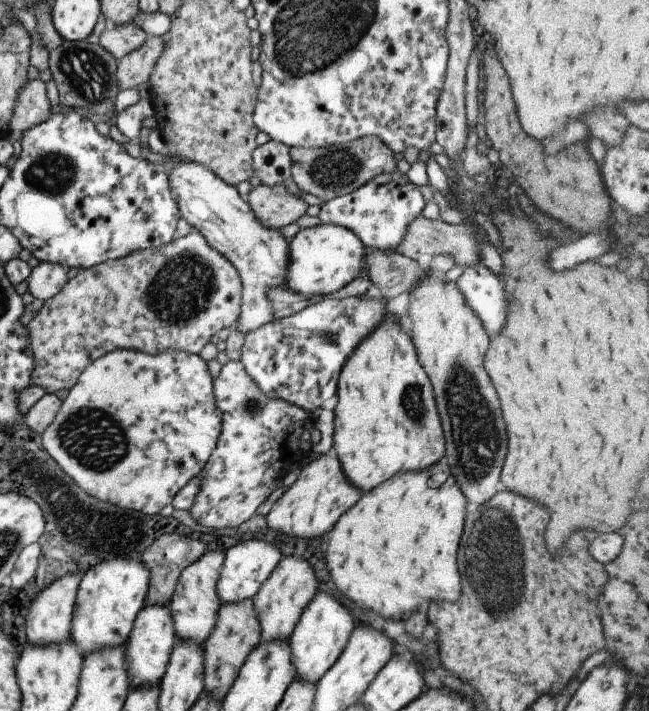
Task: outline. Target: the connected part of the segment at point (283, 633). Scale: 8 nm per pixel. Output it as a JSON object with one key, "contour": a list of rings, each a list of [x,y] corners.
{"contour":[[[294,555],[283,556],[271,574],[261,583],[252,600],[261,627],[260,641],[287,638],[303,612],[303,608],[307,606],[320,586],[313,567],[306,558]]]}

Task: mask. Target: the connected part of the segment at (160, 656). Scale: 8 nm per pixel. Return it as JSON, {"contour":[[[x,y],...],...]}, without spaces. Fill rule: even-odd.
{"contour":[[[168,602],[165,605],[147,605],[141,607],[136,614],[128,639],[126,640],[126,671],[130,680],[130,689],[133,687],[148,687],[155,683],[160,684],[167,666],[169,653],[176,642],[172,616]]]}

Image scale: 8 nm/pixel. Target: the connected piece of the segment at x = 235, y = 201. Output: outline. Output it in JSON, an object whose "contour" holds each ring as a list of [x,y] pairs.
{"contour":[[[166,151],[164,153],[167,154],[167,160],[163,166],[167,168],[170,193],[176,202],[181,218],[185,219],[189,226],[196,230],[213,250],[221,253],[225,260],[228,260],[233,265],[233,268],[239,275],[242,295],[238,314],[239,329],[237,330],[244,333],[245,336],[249,331],[254,331],[262,324],[268,323],[273,319],[273,302],[269,301],[265,296],[265,289],[284,284],[288,265],[289,242],[275,229],[266,229],[257,222],[250,206],[239,197],[235,186],[223,182],[221,178],[214,175],[213,172],[201,163],[169,156],[169,152]]]}

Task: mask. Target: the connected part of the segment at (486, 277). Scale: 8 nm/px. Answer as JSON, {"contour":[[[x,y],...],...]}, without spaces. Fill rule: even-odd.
{"contour":[[[477,262],[466,267],[456,280],[458,291],[463,293],[467,304],[482,322],[483,330],[488,336],[494,335],[506,319],[506,296],[502,282],[483,263]]]}

